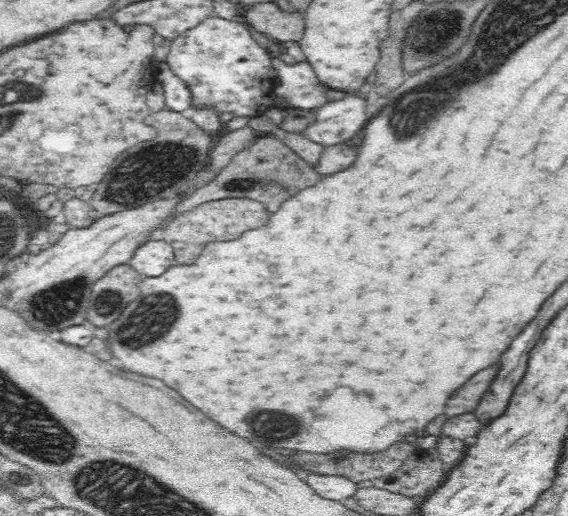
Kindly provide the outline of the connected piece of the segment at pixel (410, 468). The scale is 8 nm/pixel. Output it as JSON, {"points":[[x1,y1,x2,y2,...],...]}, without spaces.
{"points":[[418,448,390,478,375,478,372,486,421,500,442,484,447,473,436,448]]}

